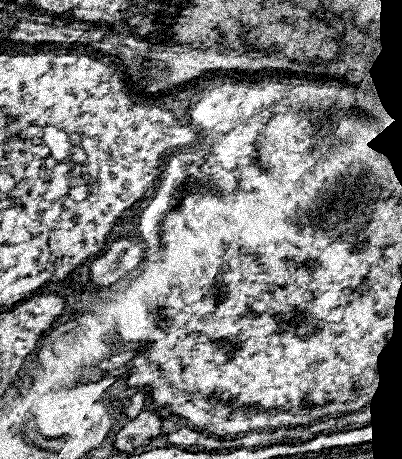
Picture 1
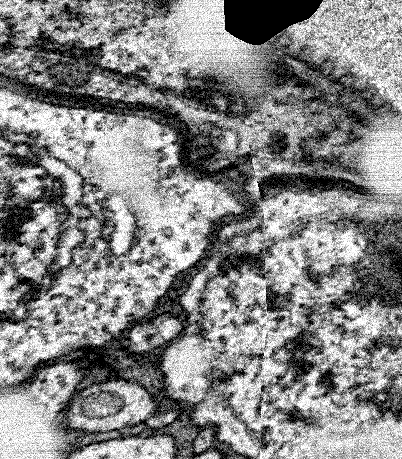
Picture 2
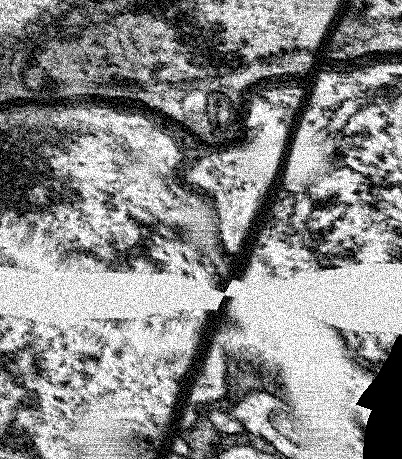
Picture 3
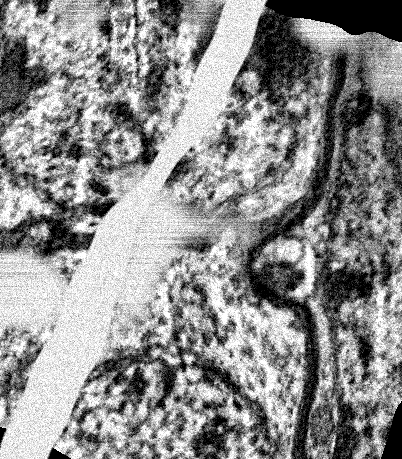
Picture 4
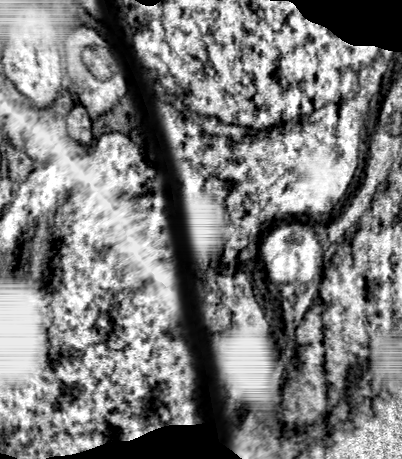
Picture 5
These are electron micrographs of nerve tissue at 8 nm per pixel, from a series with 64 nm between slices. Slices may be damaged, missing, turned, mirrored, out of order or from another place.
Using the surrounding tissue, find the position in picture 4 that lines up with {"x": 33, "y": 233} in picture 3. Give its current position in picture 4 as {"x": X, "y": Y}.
{"x": 179, "y": 51}

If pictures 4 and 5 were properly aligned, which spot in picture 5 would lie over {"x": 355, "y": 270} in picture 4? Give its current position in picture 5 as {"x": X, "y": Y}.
{"x": 351, "y": 280}

